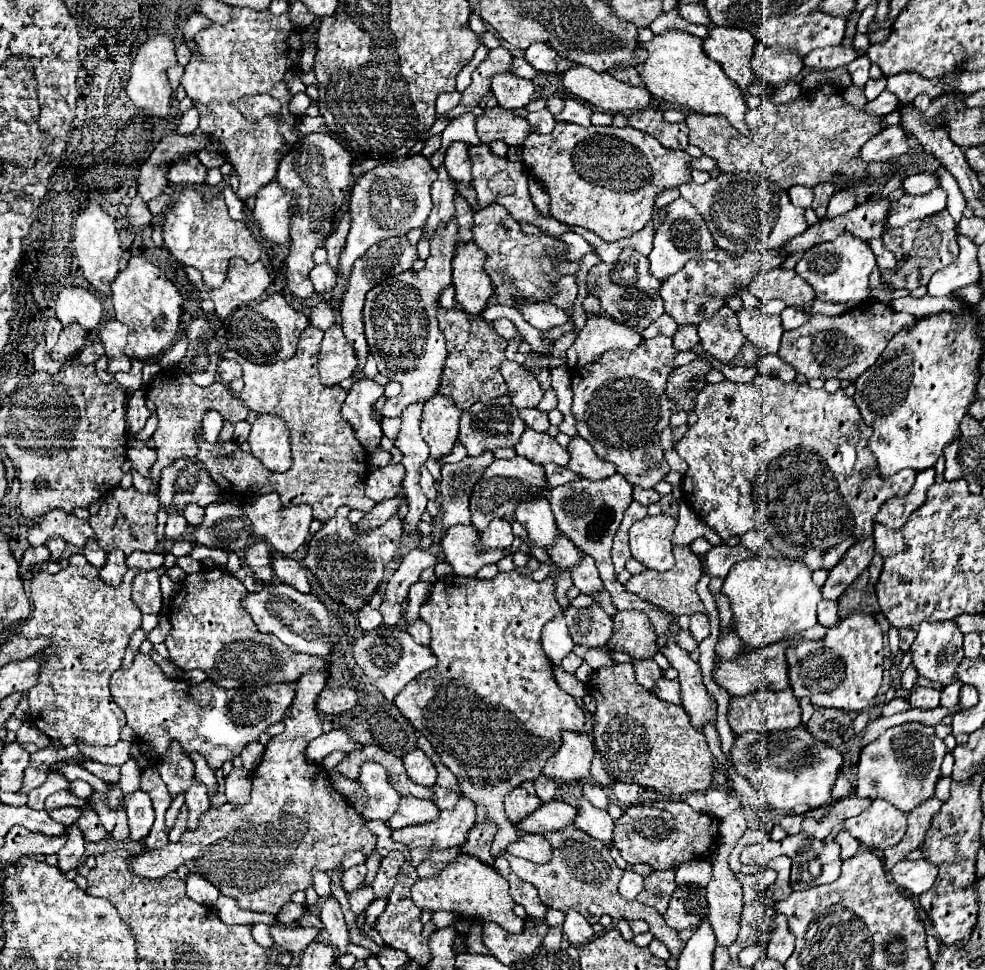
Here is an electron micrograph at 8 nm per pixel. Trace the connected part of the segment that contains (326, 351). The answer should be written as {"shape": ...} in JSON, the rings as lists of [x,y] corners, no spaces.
{"shape":[[[332,325],[324,331],[322,349],[318,353],[318,371],[320,381],[326,387],[338,385],[340,381],[352,377],[356,369],[356,353],[348,347],[340,325]]]}

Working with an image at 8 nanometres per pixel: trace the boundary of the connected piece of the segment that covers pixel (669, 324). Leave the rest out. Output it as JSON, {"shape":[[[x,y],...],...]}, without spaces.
{"shape":[[[662,315],[658,321],[654,321],[650,327],[646,327],[640,335],[642,335],[642,339],[652,339],[652,337],[656,337],[656,335],[672,337],[672,335],[676,333],[676,329],[678,329],[676,321],[674,321],[672,317],[668,317],[668,315]]]}

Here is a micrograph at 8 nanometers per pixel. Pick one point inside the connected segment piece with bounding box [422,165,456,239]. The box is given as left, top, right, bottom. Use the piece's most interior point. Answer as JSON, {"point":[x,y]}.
{"point":[442,191]}

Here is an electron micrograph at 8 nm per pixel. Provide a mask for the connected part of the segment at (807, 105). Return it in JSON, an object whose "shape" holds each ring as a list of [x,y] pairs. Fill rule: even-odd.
{"shape":[[[832,81],[822,83],[814,91],[802,93],[796,101],[790,101],[786,105],[776,105],[768,99],[762,99],[762,103],[748,111],[744,117],[748,123],[750,133],[740,135],[722,115],[696,115],[692,113],[686,119],[686,125],[690,129],[690,145],[696,145],[704,151],[704,155],[712,157],[718,163],[718,169],[722,173],[734,173],[734,171],[748,171],[758,173],[774,183],[778,183],[782,189],[788,189],[792,185],[808,185],[816,187],[820,183],[832,181],[832,175],[844,175],[848,179],[848,185],[856,185],[864,179],[884,179],[886,173],[892,169],[892,161],[886,163],[864,163],[860,159],[860,147],[872,139],[872,135],[878,135],[884,127],[880,125],[880,115],[870,115],[864,109],[846,107],[844,103],[844,89],[834,85]]]}

